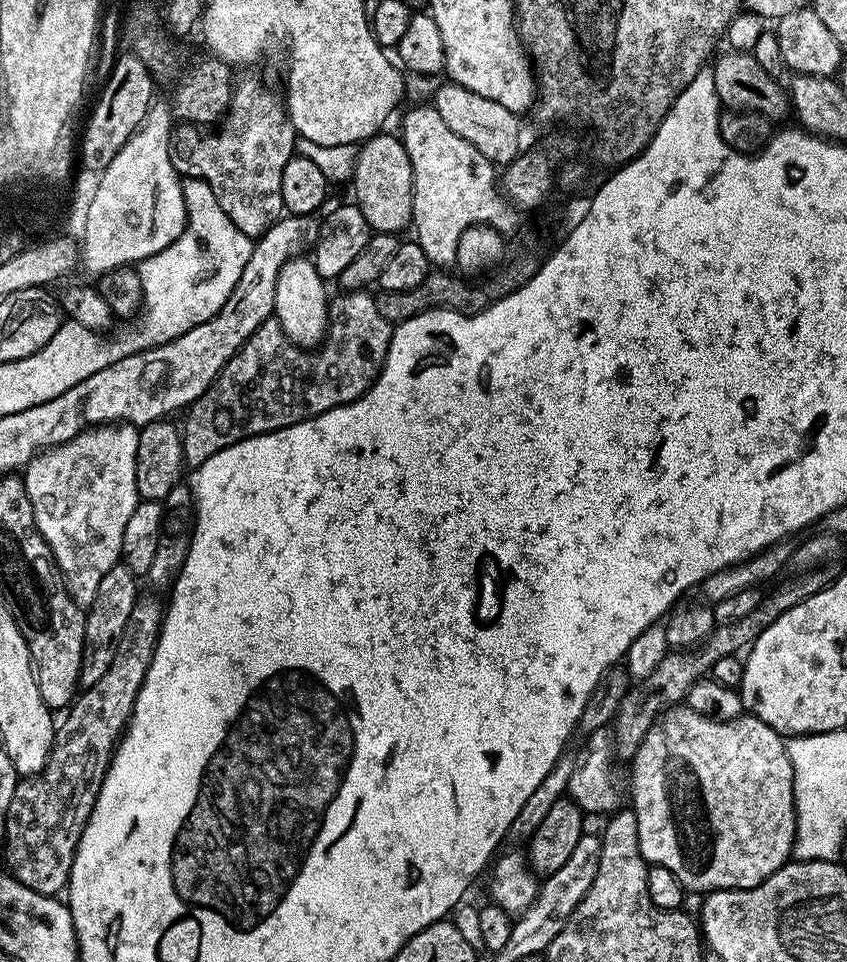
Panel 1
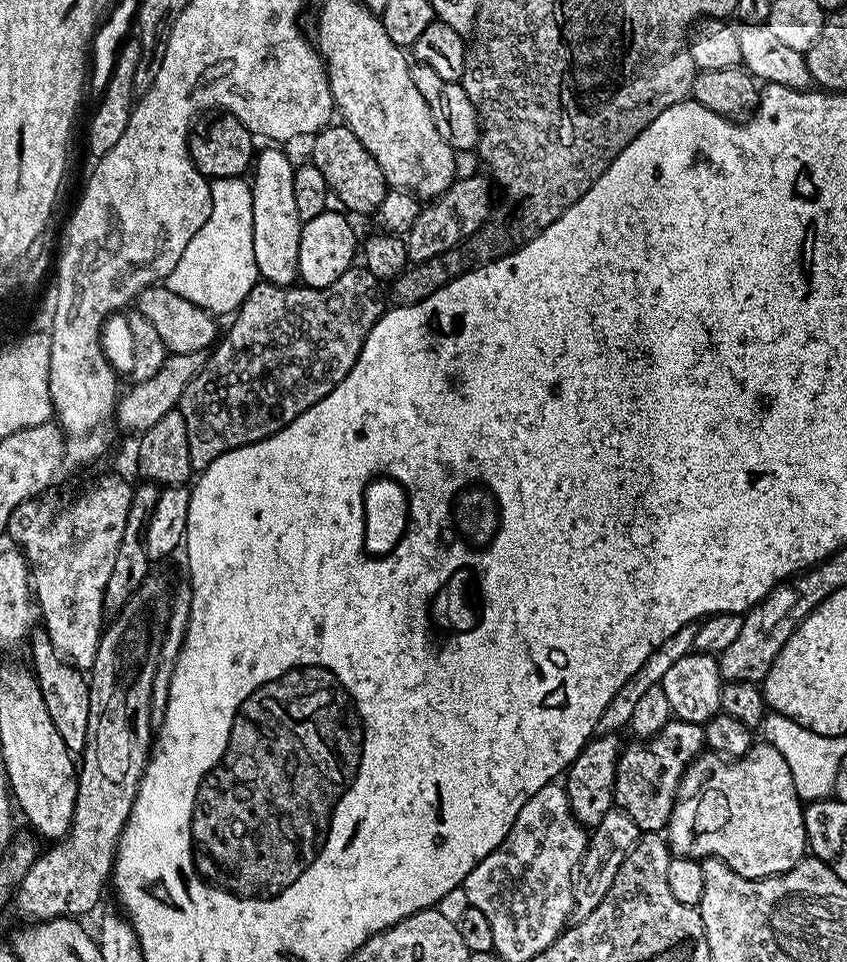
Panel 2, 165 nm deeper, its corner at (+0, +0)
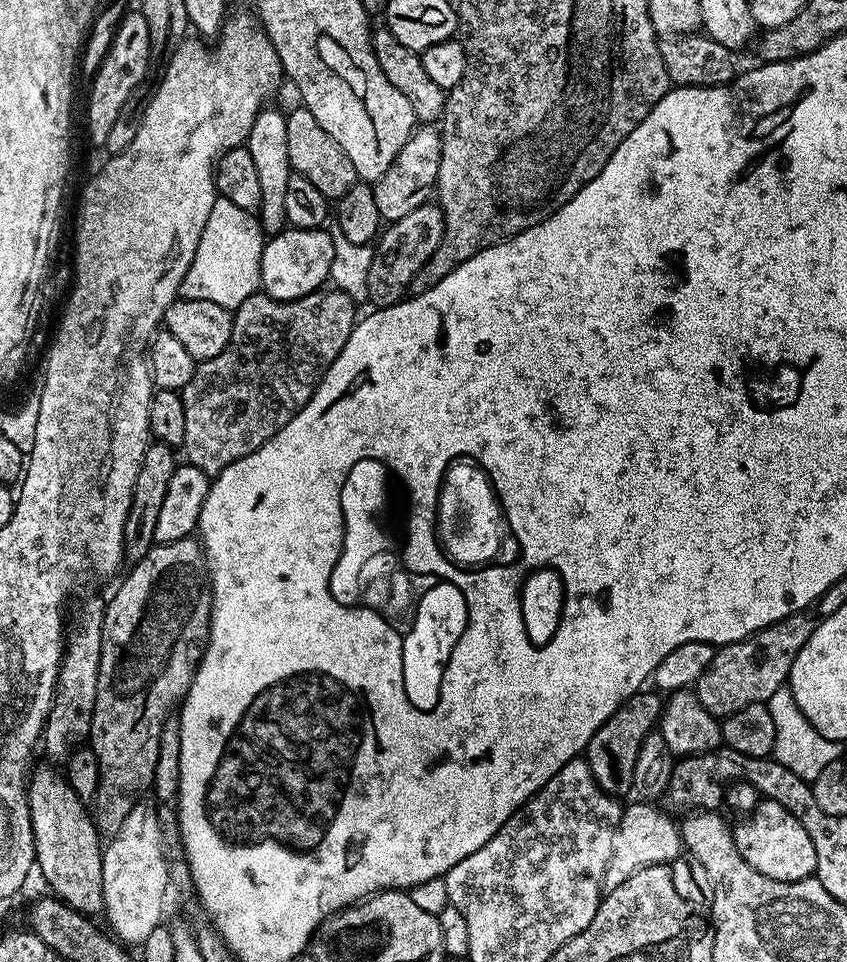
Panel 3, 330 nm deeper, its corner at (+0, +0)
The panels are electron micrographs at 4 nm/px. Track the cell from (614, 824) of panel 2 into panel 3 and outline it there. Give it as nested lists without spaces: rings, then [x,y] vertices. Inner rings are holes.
[[[635,803],[629,808],[627,805],[620,813],[620,824],[616,828],[614,838],[614,850],[610,854],[610,862],[606,862],[603,887],[605,893],[622,886],[622,882],[626,882],[626,878],[630,878],[630,874],[634,874],[638,869],[650,864],[671,865],[672,859],[681,855],[682,841],[677,821],[655,803]]]

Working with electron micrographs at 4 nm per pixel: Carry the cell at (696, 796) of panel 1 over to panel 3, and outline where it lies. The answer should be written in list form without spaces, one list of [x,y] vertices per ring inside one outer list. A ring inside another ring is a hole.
[[[761,799],[743,820],[744,824],[732,828],[732,838],[738,854],[747,864],[754,866],[758,874],[766,874],[766,878],[778,882],[798,882],[809,879],[815,873],[814,842],[810,842],[810,834],[802,830],[802,822],[798,822],[798,818],[794,818],[786,806]]]

